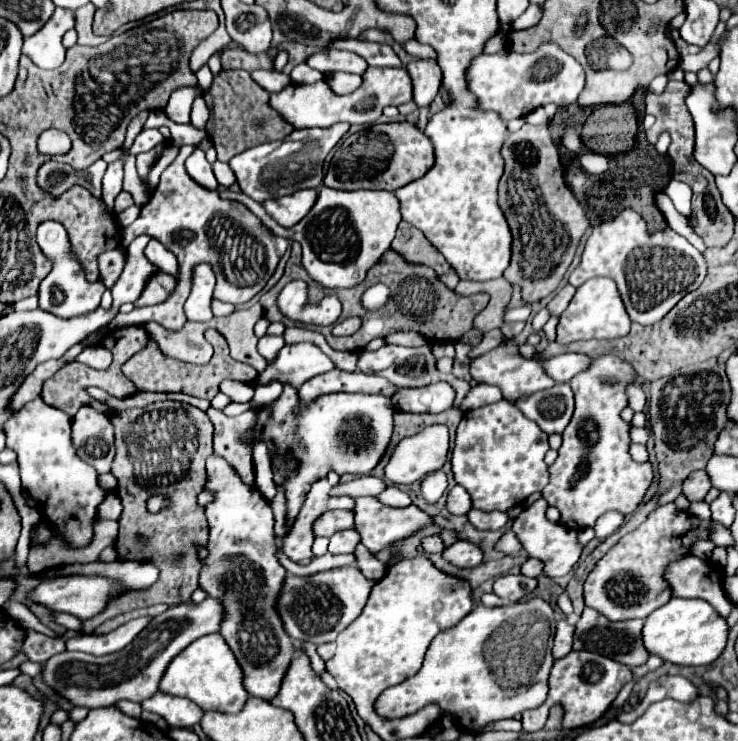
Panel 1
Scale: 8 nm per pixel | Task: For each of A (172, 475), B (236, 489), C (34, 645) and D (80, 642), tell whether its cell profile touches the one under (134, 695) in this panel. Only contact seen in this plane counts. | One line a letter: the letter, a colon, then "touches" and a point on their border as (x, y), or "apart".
A: touches (180, 603)
B: touches (222, 610)
C: touches (55, 655)
D: touches (108, 653)

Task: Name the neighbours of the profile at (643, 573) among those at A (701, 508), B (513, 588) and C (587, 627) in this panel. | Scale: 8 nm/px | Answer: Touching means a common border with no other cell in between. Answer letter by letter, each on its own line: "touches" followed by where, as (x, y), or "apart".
A: touches (697, 516)
B: apart
C: touches (611, 619)

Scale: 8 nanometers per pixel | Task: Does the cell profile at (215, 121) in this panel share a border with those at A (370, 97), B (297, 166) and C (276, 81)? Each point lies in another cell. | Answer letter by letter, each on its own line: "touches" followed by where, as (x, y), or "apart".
A: touches (280, 113)
B: touches (260, 144)
C: touches (258, 84)

